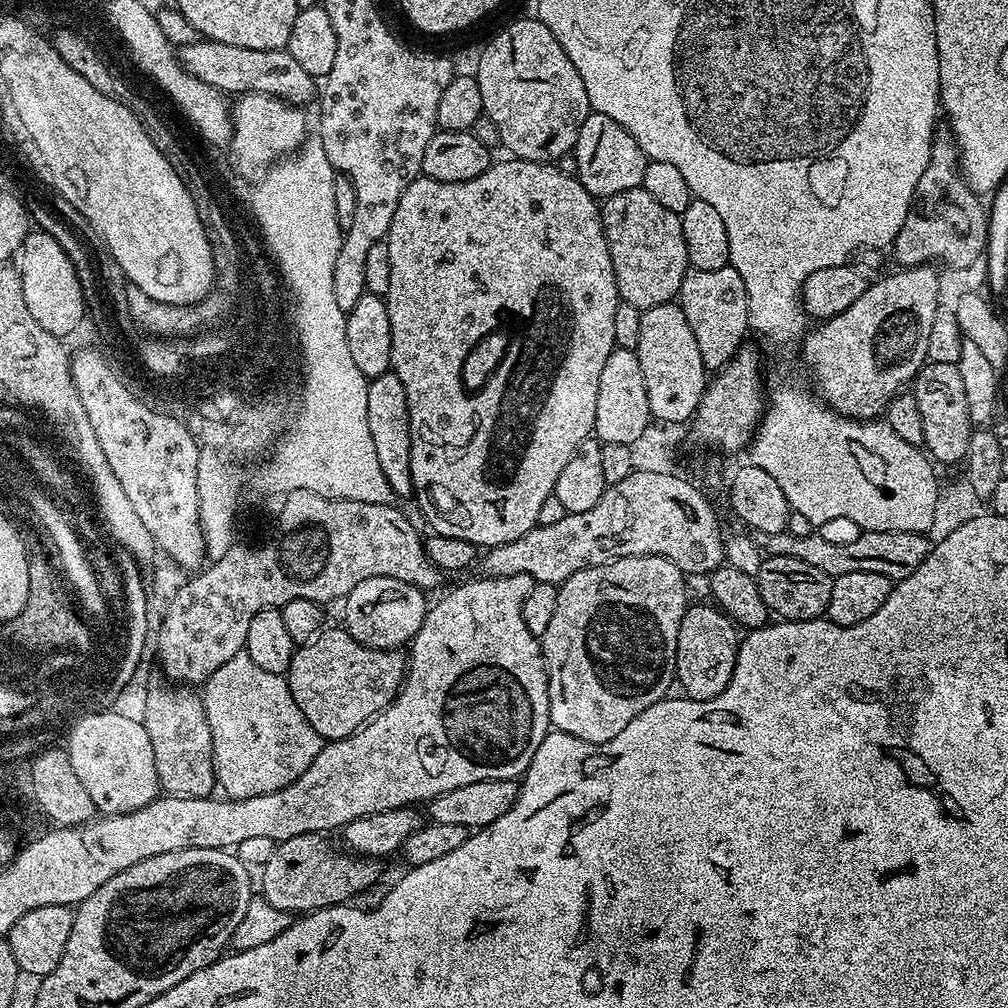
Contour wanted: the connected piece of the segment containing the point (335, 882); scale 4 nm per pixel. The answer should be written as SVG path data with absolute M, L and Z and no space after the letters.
M311 832L298 834L294 838L279 841L273 847L270 858L262 866L264 872L258 876L259 891L283 912L307 914L335 904L346 904L352 897L366 890L382 872L371 856L358 856L351 851L339 852L327 844L323 835Z

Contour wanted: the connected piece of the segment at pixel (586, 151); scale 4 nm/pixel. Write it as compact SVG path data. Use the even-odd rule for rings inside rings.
M591 111L582 122L582 130L578 134L578 142L574 149L578 162L576 176L586 186L591 196L607 198L614 194L622 194L622 190L639 188L644 183L648 157L634 142L634 138L614 118L606 118L606 114Z

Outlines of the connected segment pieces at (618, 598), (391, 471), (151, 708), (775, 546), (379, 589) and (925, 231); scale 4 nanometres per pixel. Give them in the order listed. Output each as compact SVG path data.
M627 556L612 560L602 566L594 566L586 570L578 570L566 582L559 585L558 606L554 609L554 615L550 621L550 626L546 629L546 634L539 636L540 654L544 658L544 667L548 670L548 719L551 727L558 732L574 734L574 738L582 738L587 744L601 744L610 742L610 738L615 738L642 714L650 706L657 704L659 700L665 699L669 695L668 687L673 687L676 675L676 647L678 646L678 626L682 626L682 614L686 614L690 597L686 577L670 558L661 556Z
M393 372L369 379L366 394L366 422L370 422L370 434L374 438L374 450L382 465L382 474L390 482L397 497L413 495L410 474L410 414L406 406L406 386Z
M167 683L152 684L144 692L142 723L150 746L154 746L158 782L169 796L212 796L217 787L216 771L204 701L197 693L196 696L192 693L195 691L191 687Z
M813 530L805 536L795 536L788 531L782 534L759 534L758 543L767 555L798 558L798 562L806 562L809 566L818 566L822 574L833 578L842 574L854 574L867 570L873 574L886 574L892 581L905 580L918 566L922 566L928 557L930 540L925 533L907 532L906 530L890 530L889 532L865 532L853 540L831 540L828 536L819 536Z
M366 578L366 582L358 582L358 586L354 586L342 601L343 627L358 642L371 648L392 650L407 645L424 621L424 596L421 589L398 578Z
M940 130L933 135L930 162L918 178L906 222L893 238L890 251L896 255L897 265L917 268L920 264L935 265L936 260L952 268L971 269L976 259L985 255L988 242L988 215L986 204L973 191L960 171L960 149L951 131Z

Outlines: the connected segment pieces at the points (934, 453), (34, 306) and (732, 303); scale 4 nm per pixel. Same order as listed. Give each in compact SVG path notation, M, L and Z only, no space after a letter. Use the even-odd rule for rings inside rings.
M925 363L915 378L914 391L918 398L918 411L922 413L923 447L927 455L937 465L956 463L959 465L968 455L970 438L974 431L966 402L966 389L962 386L962 374L954 364Z
M39 230L29 231L28 237L25 238L24 244L18 253L18 271L20 281L22 282L22 298L26 298L26 306L30 314L37 320L38 326L43 326L50 330L50 334L61 338L68 338L68 335L79 326L83 320L86 320L86 309L84 307L84 295L82 286L78 282L78 274L62 246L56 241L49 232Z
M731 266L722 270L698 270L689 267L688 272L682 278L678 303L682 314L686 314L686 322L690 322L690 330L694 333L694 339L698 342L698 350L702 354L702 362L709 373L715 374L725 368L738 354L738 350L745 347L744 335L749 335L748 326L748 295L746 285L742 282L742 274Z

